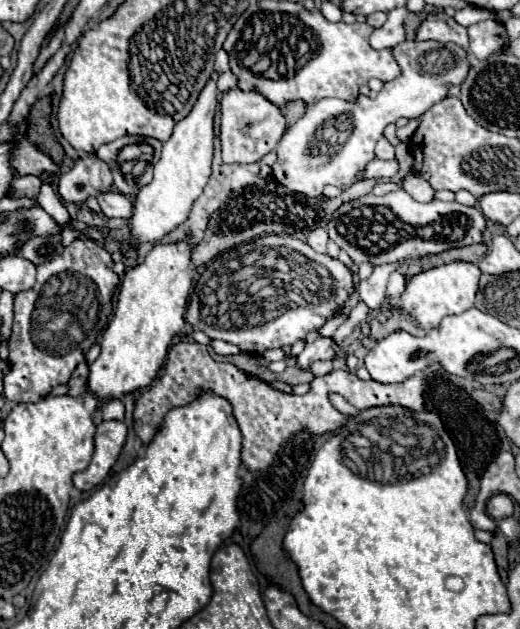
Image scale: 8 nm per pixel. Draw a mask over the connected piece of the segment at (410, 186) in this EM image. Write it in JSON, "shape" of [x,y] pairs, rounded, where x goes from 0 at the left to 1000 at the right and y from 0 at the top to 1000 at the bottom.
{"shape":[[[787,273],[787,277],[771,286],[771,299],[775,299],[783,308],[790,308],[802,321],[829,321],[829,318],[837,315],[833,299],[829,299],[810,280],[802,280],[802,277],[794,277],[794,273]]]}

